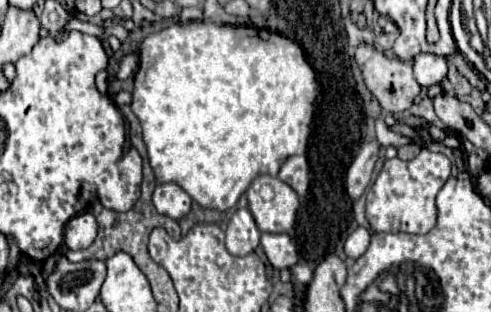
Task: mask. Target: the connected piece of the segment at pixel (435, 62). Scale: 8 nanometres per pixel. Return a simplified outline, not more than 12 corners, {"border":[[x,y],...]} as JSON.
{"border":[[437,54],[413,58],[413,74],[423,88],[447,76],[447,60]]}

